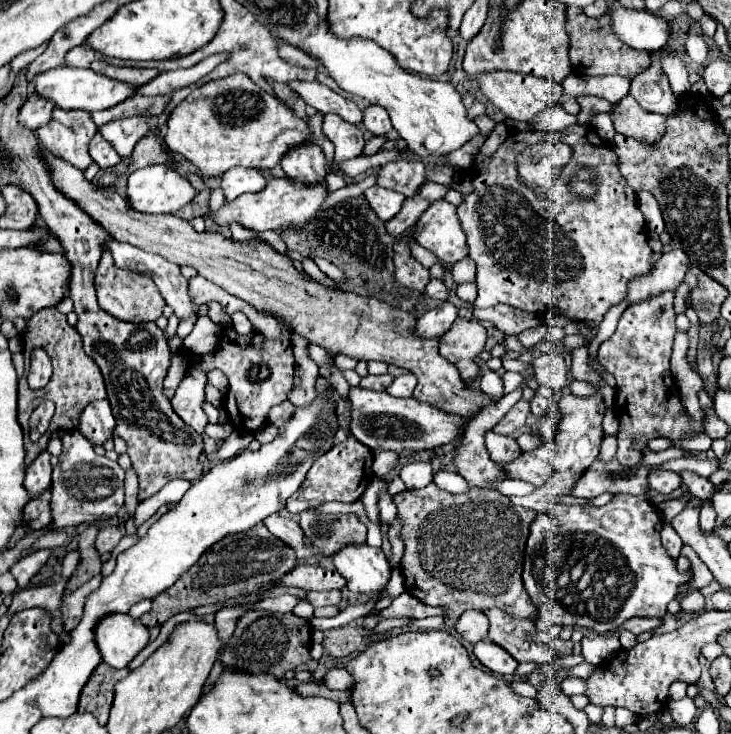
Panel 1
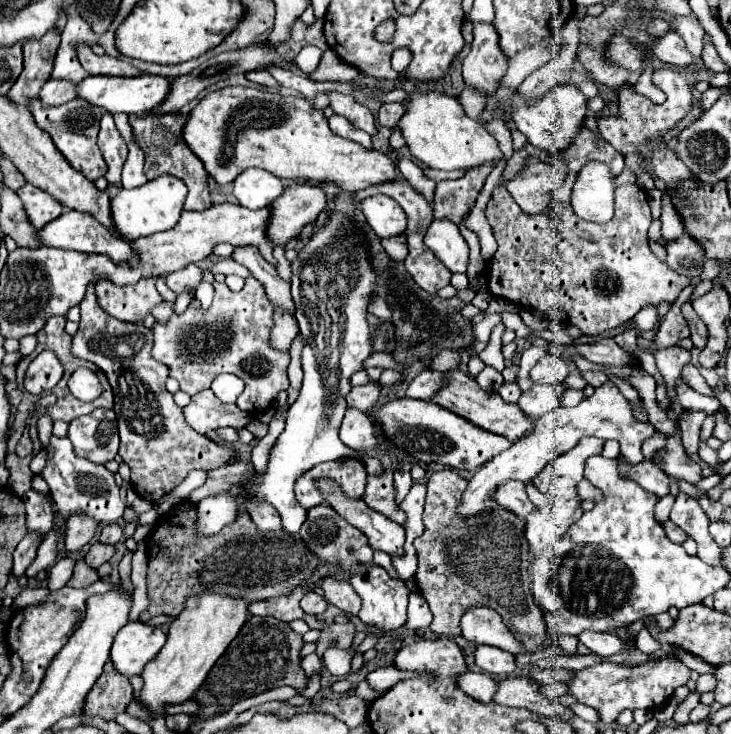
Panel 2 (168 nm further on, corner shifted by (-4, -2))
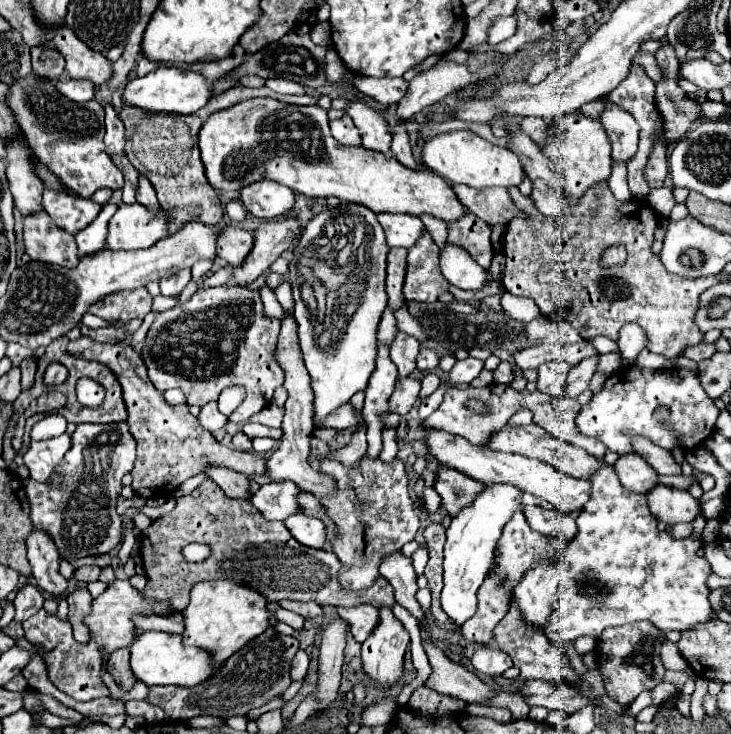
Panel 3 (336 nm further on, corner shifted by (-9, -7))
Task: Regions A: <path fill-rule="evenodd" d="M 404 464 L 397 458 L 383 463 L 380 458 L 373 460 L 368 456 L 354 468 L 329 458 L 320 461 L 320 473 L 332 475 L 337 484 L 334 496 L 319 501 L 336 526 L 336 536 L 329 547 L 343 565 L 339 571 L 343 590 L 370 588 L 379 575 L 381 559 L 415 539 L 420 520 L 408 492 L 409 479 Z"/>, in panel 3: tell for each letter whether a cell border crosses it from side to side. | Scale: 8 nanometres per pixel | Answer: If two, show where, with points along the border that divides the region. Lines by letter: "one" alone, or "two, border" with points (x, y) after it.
A: one

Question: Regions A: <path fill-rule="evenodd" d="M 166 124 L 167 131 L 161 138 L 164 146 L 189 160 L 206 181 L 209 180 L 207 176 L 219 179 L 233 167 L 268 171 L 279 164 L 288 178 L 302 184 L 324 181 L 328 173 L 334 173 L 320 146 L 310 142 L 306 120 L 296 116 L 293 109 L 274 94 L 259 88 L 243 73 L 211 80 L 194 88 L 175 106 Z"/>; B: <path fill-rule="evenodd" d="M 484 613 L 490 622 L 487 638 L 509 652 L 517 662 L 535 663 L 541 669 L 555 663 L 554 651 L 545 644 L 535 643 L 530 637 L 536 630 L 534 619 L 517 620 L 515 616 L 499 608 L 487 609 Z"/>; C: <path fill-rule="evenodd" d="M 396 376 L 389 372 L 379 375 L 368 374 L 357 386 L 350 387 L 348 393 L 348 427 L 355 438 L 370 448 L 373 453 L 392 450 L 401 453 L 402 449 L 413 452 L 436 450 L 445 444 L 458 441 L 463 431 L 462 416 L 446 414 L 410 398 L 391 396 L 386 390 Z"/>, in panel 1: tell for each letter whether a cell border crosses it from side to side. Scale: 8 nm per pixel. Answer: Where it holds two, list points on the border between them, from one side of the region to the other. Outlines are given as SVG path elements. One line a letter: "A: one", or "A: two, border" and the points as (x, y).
A: two, border (309, 142), (306, 141), (293, 145), (280, 158), (280, 163)
B: one
C: two, border (357, 385), (371, 388), (385, 391)

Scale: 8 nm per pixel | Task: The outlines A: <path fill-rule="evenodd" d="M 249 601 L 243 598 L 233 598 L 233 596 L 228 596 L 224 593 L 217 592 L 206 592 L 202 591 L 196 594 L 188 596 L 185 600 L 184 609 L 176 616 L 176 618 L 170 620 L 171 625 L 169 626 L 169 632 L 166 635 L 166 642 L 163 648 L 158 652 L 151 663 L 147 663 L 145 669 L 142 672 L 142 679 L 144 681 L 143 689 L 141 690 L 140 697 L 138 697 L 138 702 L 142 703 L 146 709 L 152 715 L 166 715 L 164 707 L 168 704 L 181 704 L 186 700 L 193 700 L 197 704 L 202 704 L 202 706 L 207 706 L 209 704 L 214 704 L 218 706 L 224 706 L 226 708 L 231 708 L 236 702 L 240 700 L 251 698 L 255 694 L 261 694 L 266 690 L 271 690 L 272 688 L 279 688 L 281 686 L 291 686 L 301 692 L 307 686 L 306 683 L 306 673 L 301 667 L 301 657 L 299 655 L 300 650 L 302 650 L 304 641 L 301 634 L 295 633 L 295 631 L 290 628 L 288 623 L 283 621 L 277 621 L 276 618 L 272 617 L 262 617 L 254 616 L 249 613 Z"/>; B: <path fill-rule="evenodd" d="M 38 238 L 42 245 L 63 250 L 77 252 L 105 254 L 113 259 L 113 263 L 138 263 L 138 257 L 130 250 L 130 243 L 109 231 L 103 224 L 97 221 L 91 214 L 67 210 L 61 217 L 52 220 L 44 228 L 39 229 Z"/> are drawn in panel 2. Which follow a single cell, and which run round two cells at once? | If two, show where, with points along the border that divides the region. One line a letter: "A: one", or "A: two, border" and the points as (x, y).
A: two, border (250, 615), (216, 659), (190, 696), (190, 699)
B: one

